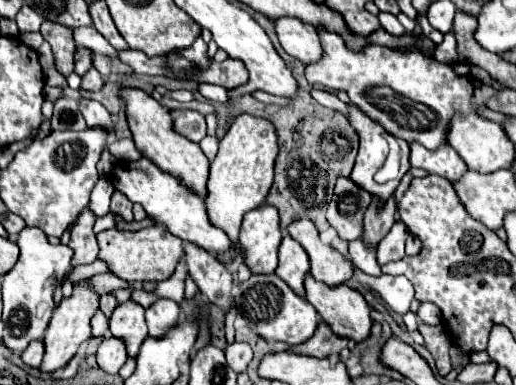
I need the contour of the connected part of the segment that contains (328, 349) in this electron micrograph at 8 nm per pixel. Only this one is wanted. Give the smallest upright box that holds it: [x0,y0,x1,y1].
[289,321,347,359]

